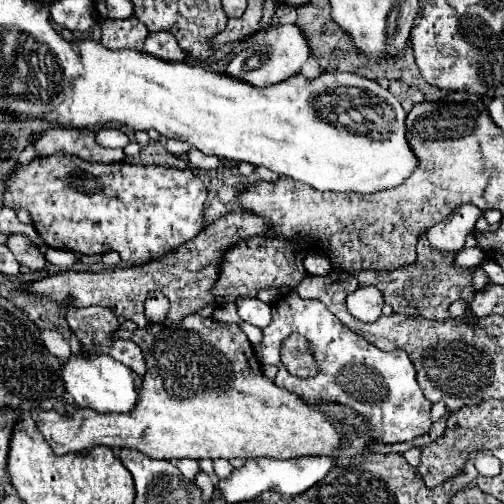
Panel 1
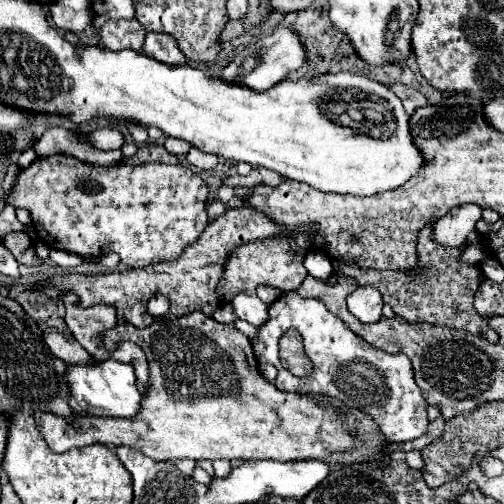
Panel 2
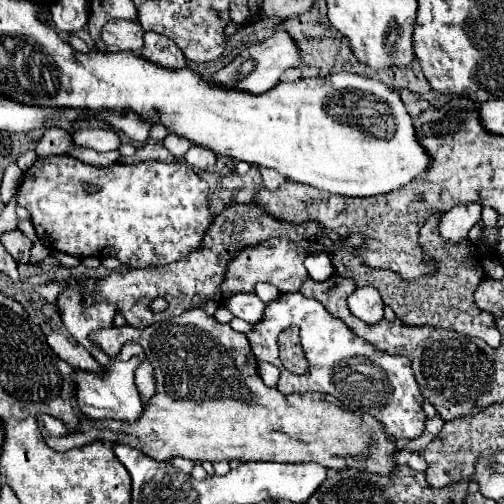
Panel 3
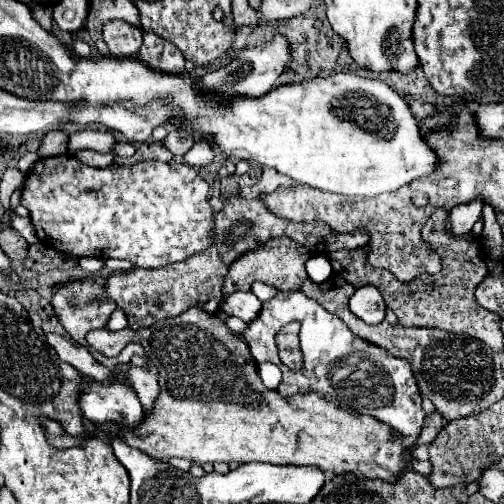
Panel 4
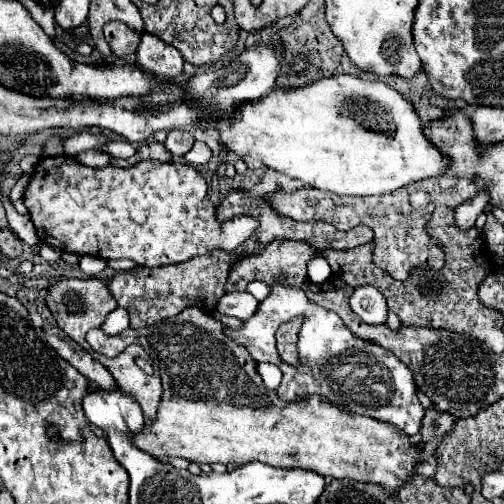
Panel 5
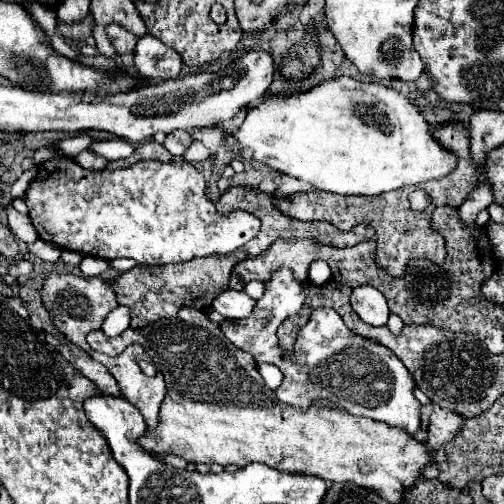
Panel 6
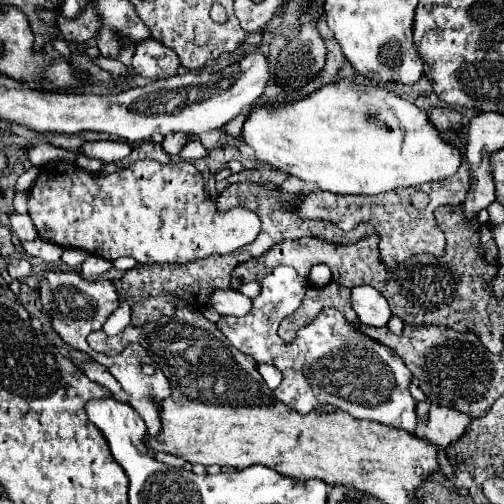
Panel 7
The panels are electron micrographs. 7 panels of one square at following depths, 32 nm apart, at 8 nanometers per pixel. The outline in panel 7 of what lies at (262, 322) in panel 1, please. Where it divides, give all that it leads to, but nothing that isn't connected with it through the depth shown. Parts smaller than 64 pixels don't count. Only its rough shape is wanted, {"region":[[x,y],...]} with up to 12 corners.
{"region":[[232,288],[212,292],[218,314],[244,316],[252,300]]}

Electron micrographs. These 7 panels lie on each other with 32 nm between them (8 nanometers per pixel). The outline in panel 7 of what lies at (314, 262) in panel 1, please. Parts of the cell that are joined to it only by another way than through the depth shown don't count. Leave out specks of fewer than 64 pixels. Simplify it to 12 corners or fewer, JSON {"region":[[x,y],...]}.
{"region":[[316,264],[308,280],[314,286],[324,286],[332,280],[326,264]]}

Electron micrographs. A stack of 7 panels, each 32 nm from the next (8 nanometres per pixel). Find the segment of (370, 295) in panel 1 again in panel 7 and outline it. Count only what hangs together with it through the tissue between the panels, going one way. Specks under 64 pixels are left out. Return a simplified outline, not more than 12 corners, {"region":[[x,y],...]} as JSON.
{"region":[[372,286],[352,290],[352,308],[366,326],[386,326],[386,298]]}

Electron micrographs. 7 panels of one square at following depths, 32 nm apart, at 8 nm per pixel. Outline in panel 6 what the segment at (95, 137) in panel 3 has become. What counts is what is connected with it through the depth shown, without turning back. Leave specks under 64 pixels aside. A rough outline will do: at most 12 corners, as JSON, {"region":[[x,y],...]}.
{"region":[[86,134],[56,140],[56,146],[72,158],[94,140]]}

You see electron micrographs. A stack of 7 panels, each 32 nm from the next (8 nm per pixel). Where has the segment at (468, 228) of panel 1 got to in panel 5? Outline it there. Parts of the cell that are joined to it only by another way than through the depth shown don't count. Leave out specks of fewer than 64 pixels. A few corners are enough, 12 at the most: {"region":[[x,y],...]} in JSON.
{"region":[[488,192],[454,210],[458,228],[472,228],[490,204]]}

